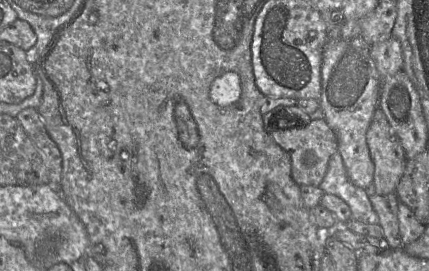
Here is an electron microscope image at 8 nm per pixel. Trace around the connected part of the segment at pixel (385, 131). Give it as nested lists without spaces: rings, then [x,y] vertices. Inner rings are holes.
[[[380,107],[374,112],[366,141],[374,164],[372,187],[367,191],[377,195],[394,194],[407,159]]]

